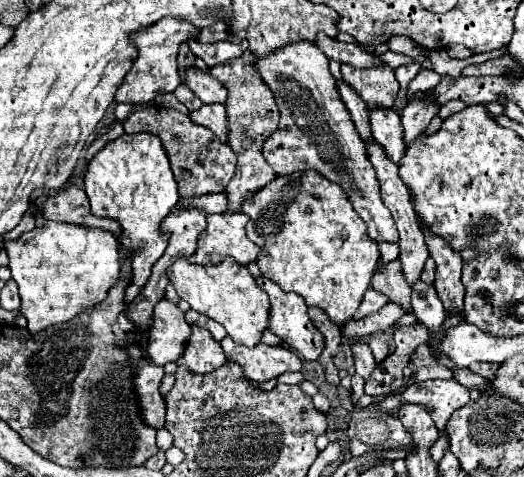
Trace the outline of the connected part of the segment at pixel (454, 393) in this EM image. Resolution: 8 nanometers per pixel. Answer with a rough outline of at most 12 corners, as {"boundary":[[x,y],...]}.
{"boundary":[[458,381],[412,383],[380,403],[392,411],[404,403],[432,411],[440,431],[470,401]]}

